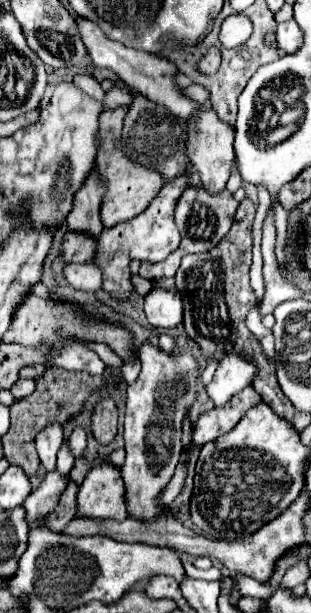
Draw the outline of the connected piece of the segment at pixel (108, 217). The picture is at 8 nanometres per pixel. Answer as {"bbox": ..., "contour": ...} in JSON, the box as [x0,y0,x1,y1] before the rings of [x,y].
{"bbox":[98,108,162,228],"contour":[[[116,108],[116,110],[106,110],[100,116],[100,152],[98,152],[98,172],[100,172],[100,182],[106,184],[106,194],[102,196],[102,204],[100,204],[100,218],[104,228],[112,228],[120,222],[132,220],[134,216],[138,216],[140,212],[144,212],[148,208],[148,204],[154,200],[154,196],[158,194],[158,190],[162,188],[162,178],[158,172],[144,168],[140,164],[130,162],[124,152],[120,150],[120,132],[122,132],[122,120],[126,116],[128,108]]]}

